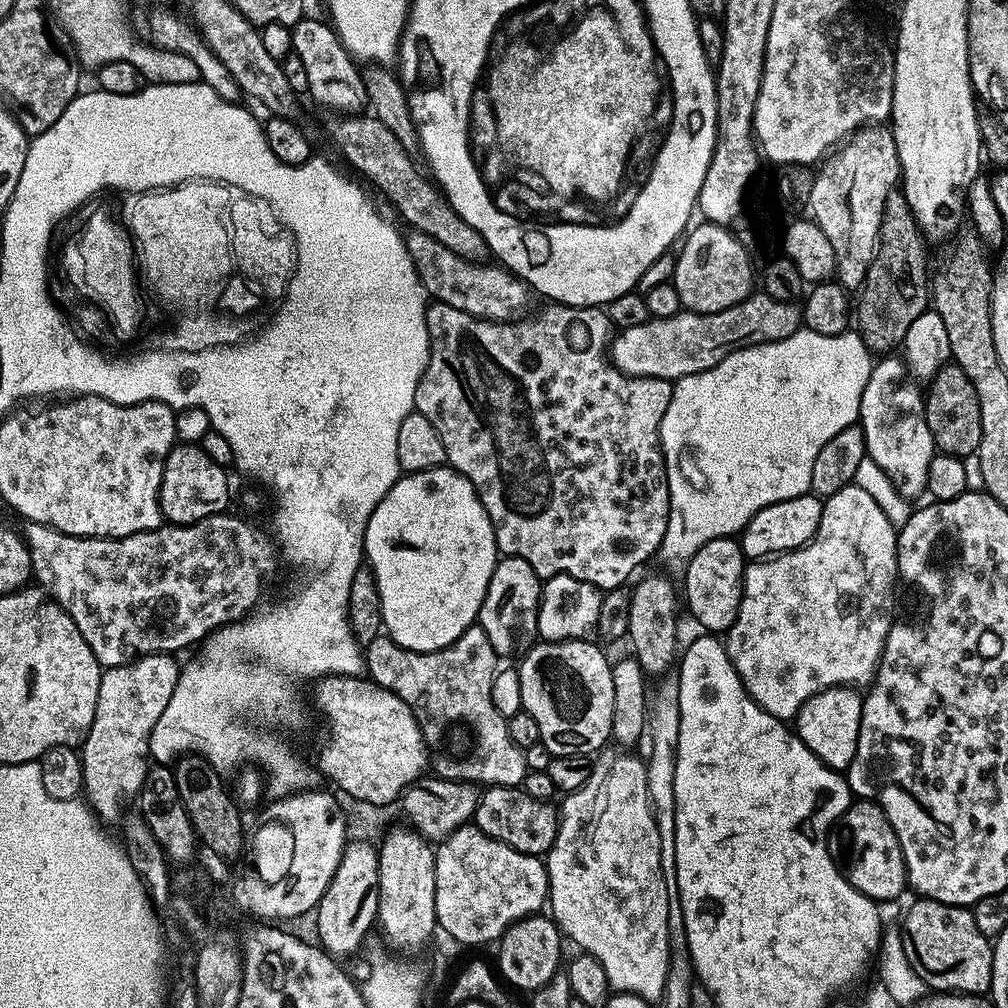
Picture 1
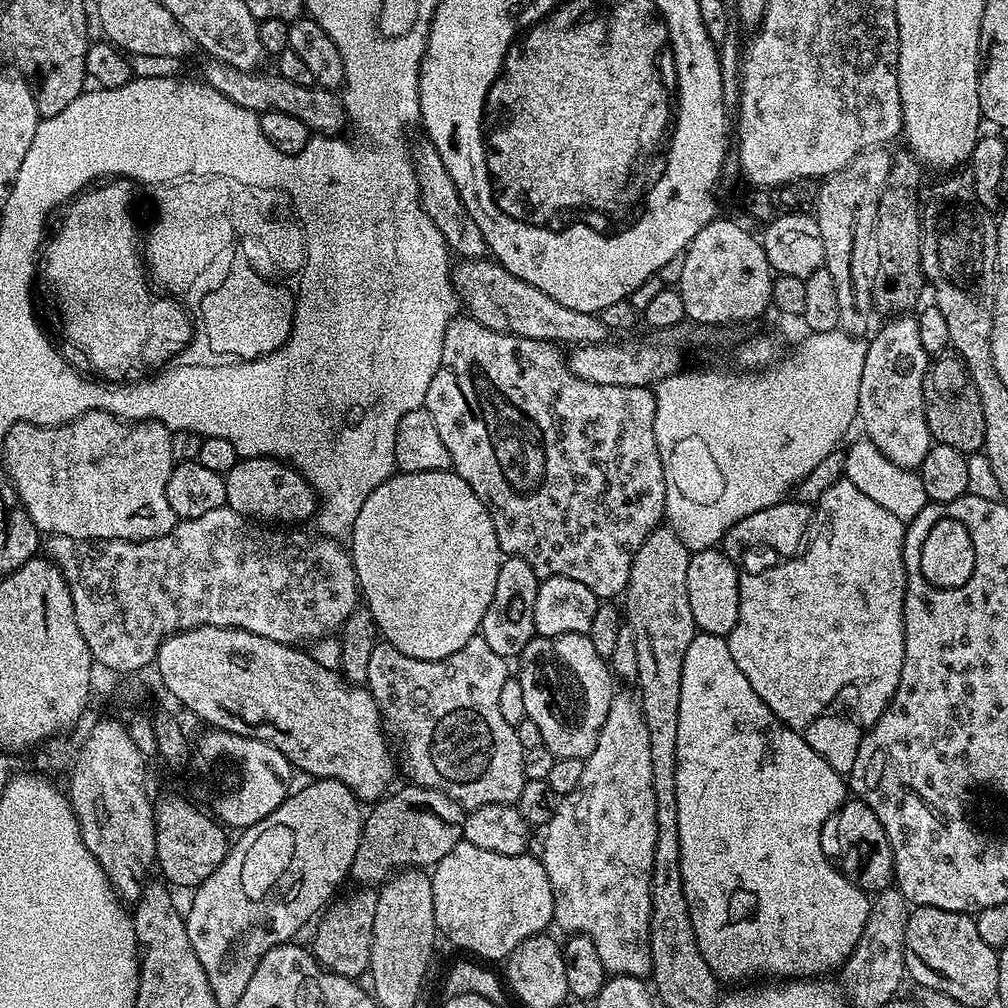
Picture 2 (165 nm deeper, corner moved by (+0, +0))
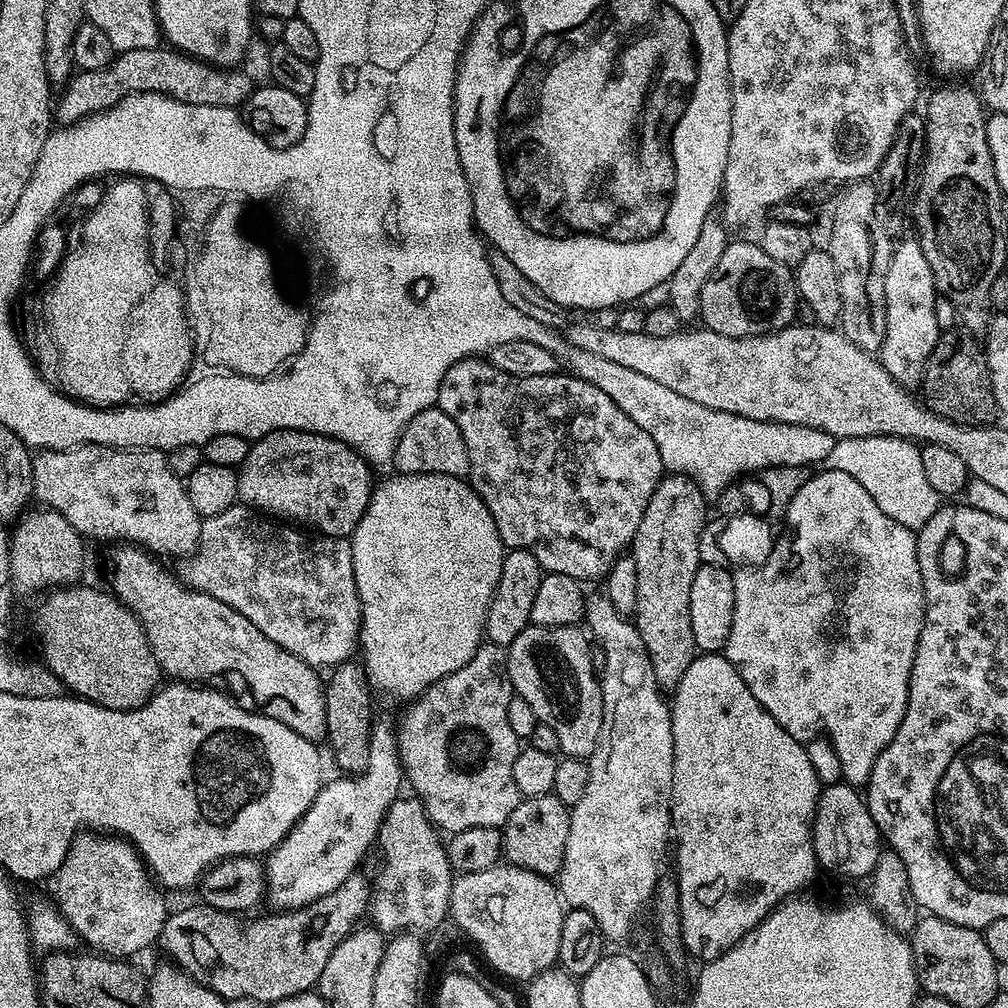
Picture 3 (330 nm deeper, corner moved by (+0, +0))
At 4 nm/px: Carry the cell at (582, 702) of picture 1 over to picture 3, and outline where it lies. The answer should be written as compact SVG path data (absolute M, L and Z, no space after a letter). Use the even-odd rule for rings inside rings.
M529 626L522 630L522 634L518 634L518 638L514 638L512 644L507 645L506 651L513 693L530 702L539 723L551 726L557 732L560 752L564 756L588 758L600 741L604 721L604 695L600 692L598 675L591 668L593 649L590 647L589 637L583 631L580 633L580 630L576 626L567 628Z

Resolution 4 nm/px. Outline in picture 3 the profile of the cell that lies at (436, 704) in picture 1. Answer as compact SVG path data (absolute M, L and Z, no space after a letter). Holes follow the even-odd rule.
M491 642L481 643L470 662L458 670L454 670L446 678L442 678L436 684L431 684L425 692L421 692L407 705L408 713L400 720L398 727L398 747L400 750L400 763L404 765L404 775L407 783L412 783L412 788L417 797L422 801L424 808L428 811L433 824L441 833L451 834L470 830L471 828L498 828L503 829L504 824L510 818L510 814L517 808L522 799L518 786L514 786L514 758L520 753L522 747L521 737L510 730L510 721L506 719L506 706L510 706L514 693L510 674L508 673L508 653L501 645Z

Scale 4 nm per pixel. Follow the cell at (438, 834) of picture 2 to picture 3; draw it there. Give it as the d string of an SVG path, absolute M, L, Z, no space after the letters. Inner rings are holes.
M357 870L353 872L350 878L346 878L346 882L342 882L342 886L338 886L338 890L334 890L330 894L326 894L322 898L318 898L313 904L308 904L305 908L298 908L295 910L282 910L276 915L268 916L265 920L248 920L245 924L239 924L237 917L230 912L223 912L217 908L212 908L206 902L200 904L192 904L189 908L184 908L181 912L173 911L168 919L164 922L164 928L160 932L158 941L159 947L164 947L164 952L169 956L171 963L180 971L185 972L186 975L191 976L193 980L199 984L207 984L211 992L216 992L222 999L229 1002L235 1000L257 1000L260 1004L268 1004L268 1006L275 1006L280 1000L285 1000L291 996L299 996L300 993L315 989L320 982L320 975L322 970L326 970L326 962L330 958L330 954L334 954L334 950L341 942L352 933L357 927L360 915L367 913L370 908L370 880L363 876L363 871Z

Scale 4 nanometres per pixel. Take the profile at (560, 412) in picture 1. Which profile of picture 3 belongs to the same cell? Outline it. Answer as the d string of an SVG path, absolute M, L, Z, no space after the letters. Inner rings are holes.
M484 358L459 360L454 366L450 366L446 378L442 378L442 386L438 390L436 404L443 412L450 414L450 418L454 418L458 430L462 430L462 438L466 442L466 450L470 458L468 476L470 477L472 489L480 495L482 502L486 502L486 506L494 518L494 526L498 526L498 534L502 538L505 549L521 548L530 554L534 554L534 558L538 558L541 569L548 574L562 574L581 582L598 578L600 580L607 576L616 560L625 555L626 549L631 545L634 534L638 530L638 522L642 522L642 514L646 514L646 506L650 502L654 490L660 485L666 469L662 462L662 454L658 450L654 438L650 438L650 434L646 434L646 430L642 430L642 426L638 426L638 422L634 422L634 418L627 416L608 394L602 394L602 390L598 390L598 386L581 380L578 376L571 374L560 375L511 376L502 370L498 370L491 362ZM538 420L558 420L558 422L564 422L564 420L568 420L568 422L582 422L582 420L584 422L594 422L594 420L602 420L602 422L598 426L600 430L594 430L594 426L592 428L590 426L580 428L580 430L584 430L584 442L560 444L560 452L552 452L552 446L548 448L550 440L546 440L550 436L550 432L548 432L546 424L542 424L542 422L540 422L540 428L538 428ZM534 430L542 438L542 446L528 450L526 448L526 432L530 434Z

